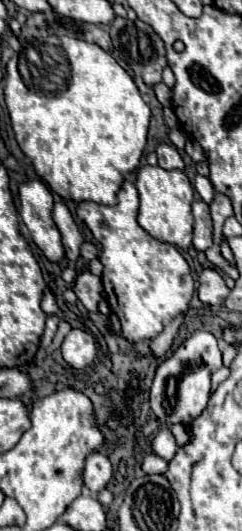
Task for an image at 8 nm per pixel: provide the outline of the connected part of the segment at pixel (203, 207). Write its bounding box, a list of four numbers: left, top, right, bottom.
[192,199,212,251]

